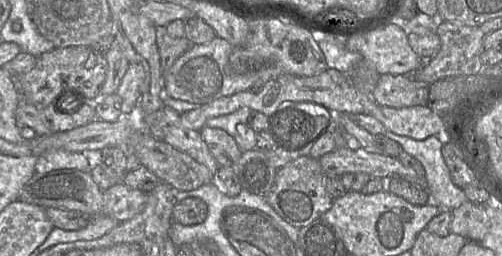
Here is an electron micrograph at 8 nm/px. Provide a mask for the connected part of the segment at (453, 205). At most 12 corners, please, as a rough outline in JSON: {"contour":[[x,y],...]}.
{"contour":[[384,135],[421,162],[428,194],[441,211],[468,200],[451,180],[443,144],[432,135],[414,140]]}

